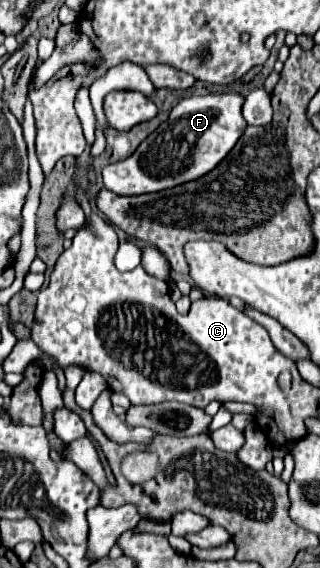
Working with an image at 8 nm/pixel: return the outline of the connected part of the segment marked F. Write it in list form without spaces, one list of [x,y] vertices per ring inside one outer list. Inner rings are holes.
[[[207,94],[207,96],[191,96],[191,98],[181,100],[171,110],[169,118],[153,134],[149,134],[129,158],[103,168],[105,188],[115,194],[123,194],[123,196],[151,194],[151,192],[175,188],[179,184],[197,180],[203,174],[209,174],[229,154],[229,150],[237,144],[237,140],[241,138],[241,134],[247,126],[247,122],[241,116],[243,100],[245,98],[241,94]]]

